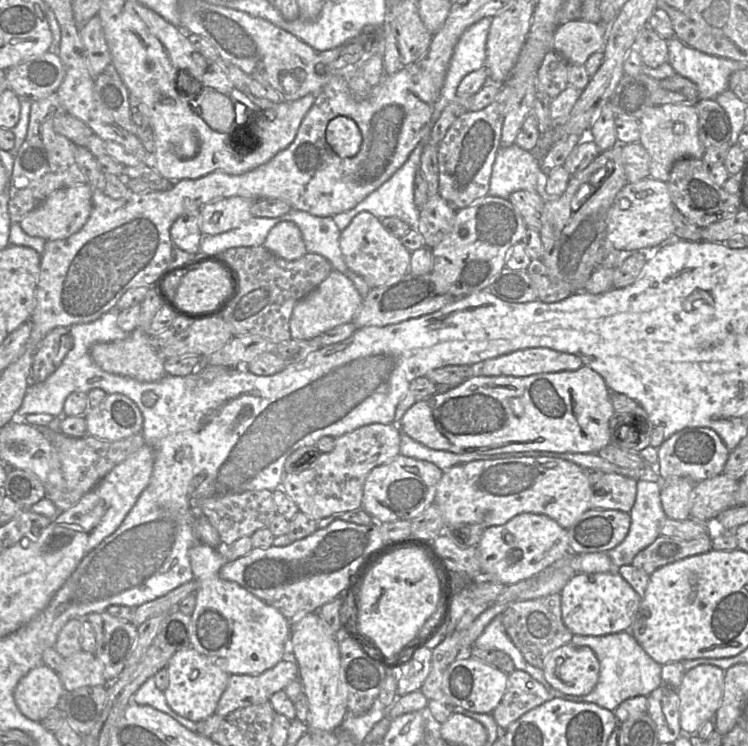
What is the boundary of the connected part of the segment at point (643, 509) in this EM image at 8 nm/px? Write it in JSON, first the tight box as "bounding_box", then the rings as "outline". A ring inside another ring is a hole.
{"bounding_box":[606,481,667,569],"outline":[[[637,481],[636,500],[629,514],[631,525],[625,539],[606,552],[615,569],[631,565],[641,550],[661,536],[661,522],[667,518],[661,502],[661,482]]]}

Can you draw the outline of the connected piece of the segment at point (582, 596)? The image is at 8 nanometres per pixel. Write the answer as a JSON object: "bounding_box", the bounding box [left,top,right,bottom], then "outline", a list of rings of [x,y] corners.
{"bounding_box":[560,570,642,636],"outline":[[[617,570],[608,573],[576,573],[560,595],[563,623],[573,635],[582,636],[629,631],[642,600]]]}

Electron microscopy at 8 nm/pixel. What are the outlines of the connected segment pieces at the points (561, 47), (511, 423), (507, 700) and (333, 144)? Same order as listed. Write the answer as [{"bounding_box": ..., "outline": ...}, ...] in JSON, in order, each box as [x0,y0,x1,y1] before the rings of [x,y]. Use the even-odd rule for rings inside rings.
[{"bounding_box":[552,19,609,65],"outline":[[[581,19],[568,21],[556,29],[552,49],[569,64],[585,65],[593,53],[604,48],[609,26]]]},{"bounding_box":[399,365,615,454],"outline":[[[582,365],[575,371],[539,373],[524,377],[482,376],[477,374],[445,392],[437,392],[434,395],[413,404],[400,420],[399,428],[401,433],[406,434],[428,448],[453,453],[476,452],[479,454],[501,454],[532,450],[557,453],[598,453],[601,449],[611,443],[609,422],[615,412],[610,400],[611,393],[612,392],[606,385],[604,379],[596,371],[585,365]]]},{"bounding_box":[491,669,552,730],"outline":[[[515,669],[508,675],[505,693],[491,714],[500,729],[505,730],[526,712],[552,698],[541,683],[525,671]]]},{"bounding_box":[326,116,362,158],"outline":[[[337,116],[327,125],[326,141],[339,157],[351,158],[360,150],[362,134],[353,119]]]}]

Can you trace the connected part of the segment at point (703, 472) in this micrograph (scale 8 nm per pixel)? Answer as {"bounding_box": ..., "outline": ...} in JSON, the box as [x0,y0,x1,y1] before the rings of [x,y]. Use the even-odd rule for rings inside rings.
{"bounding_box":[656,428,729,484],"outline":[[[686,428],[671,435],[658,448],[656,469],[661,481],[682,477],[697,484],[723,473],[729,453],[723,440],[711,428]]]}

